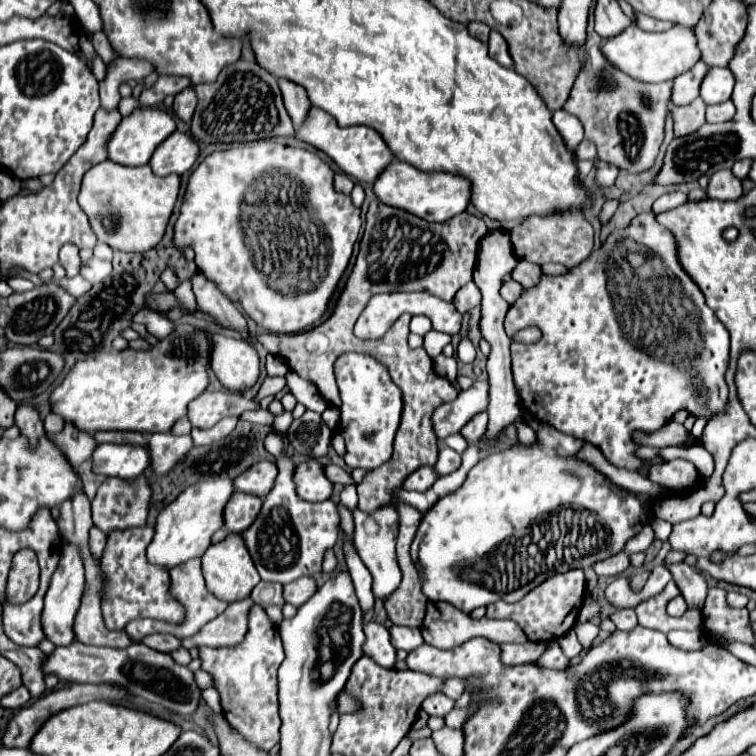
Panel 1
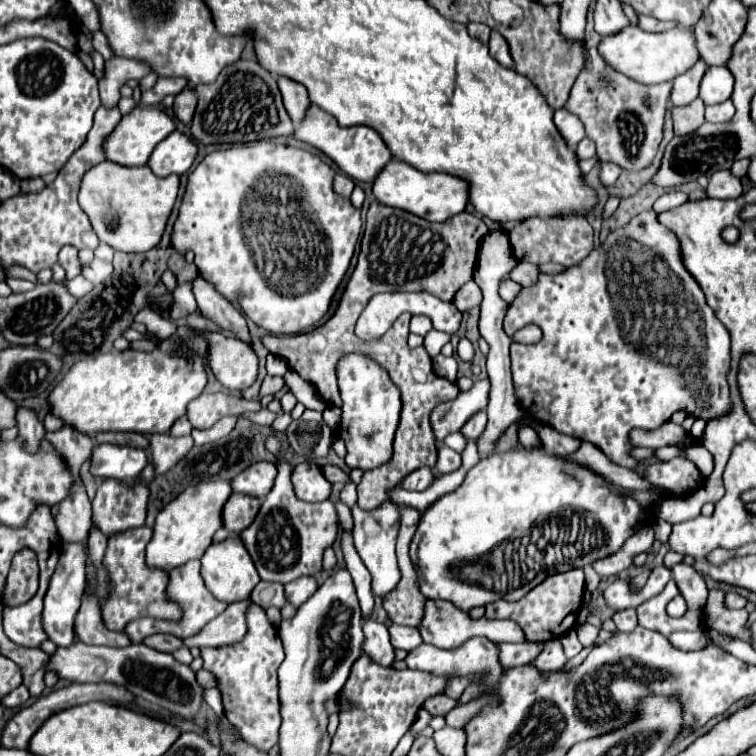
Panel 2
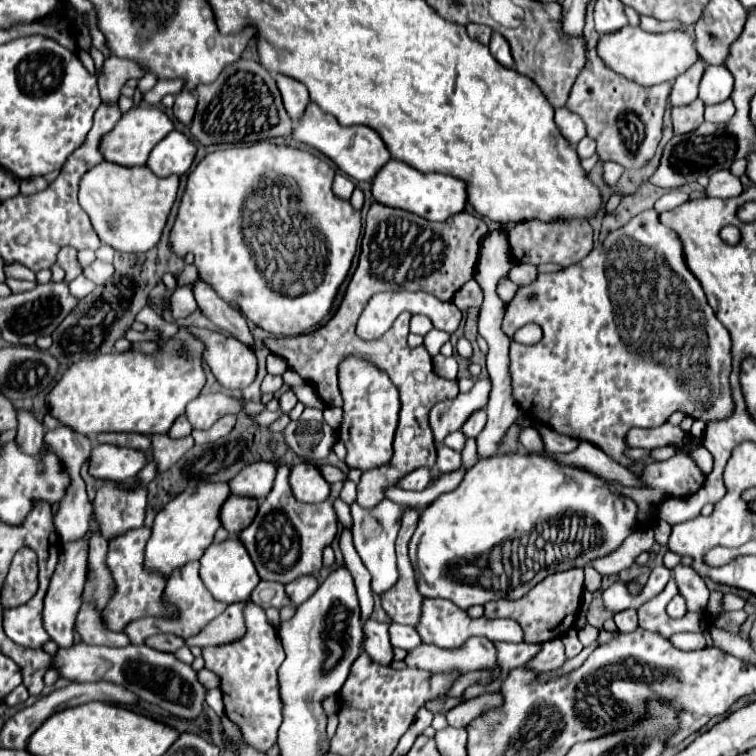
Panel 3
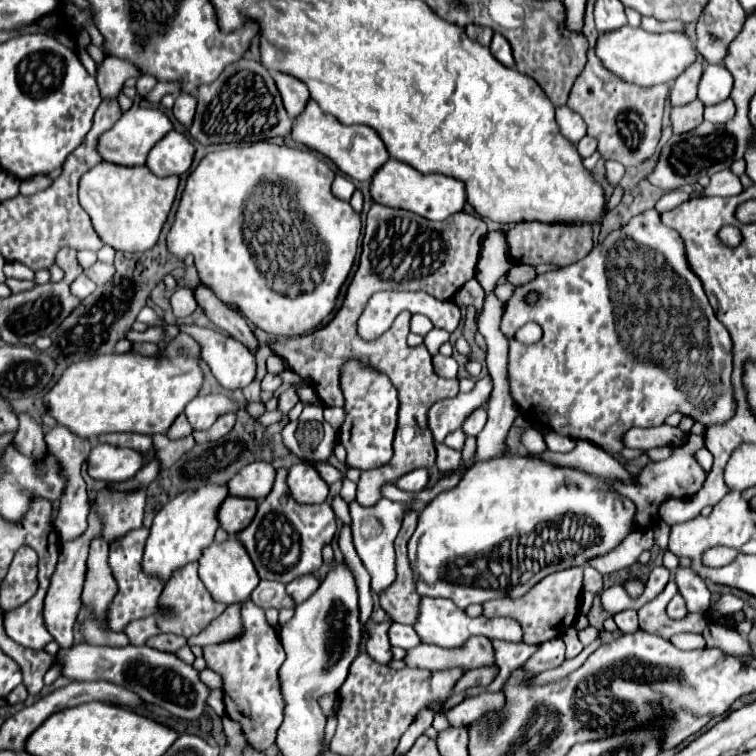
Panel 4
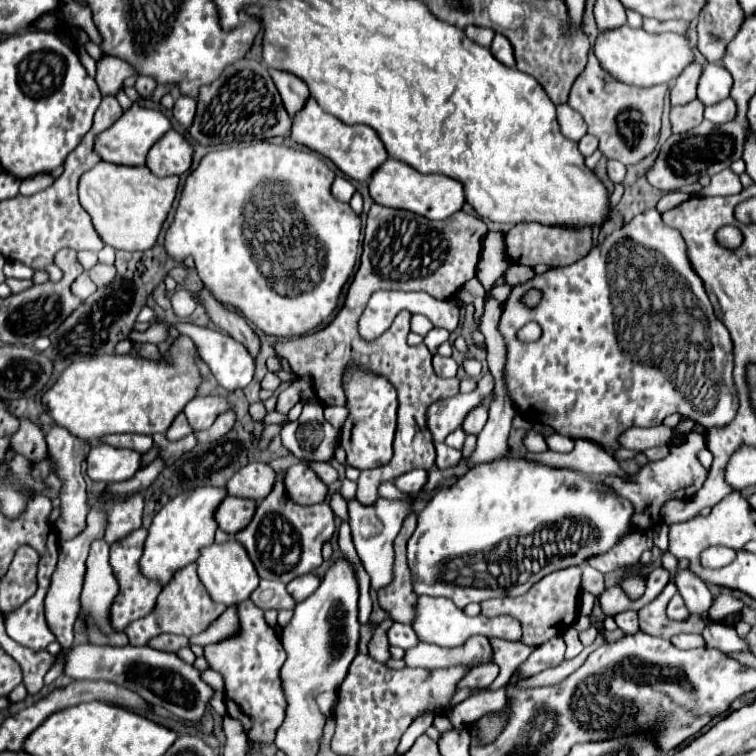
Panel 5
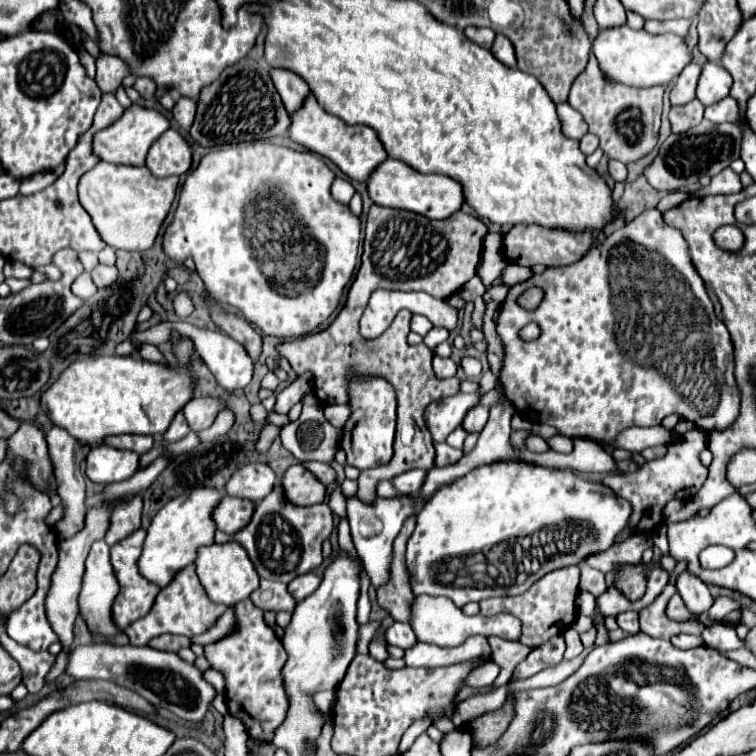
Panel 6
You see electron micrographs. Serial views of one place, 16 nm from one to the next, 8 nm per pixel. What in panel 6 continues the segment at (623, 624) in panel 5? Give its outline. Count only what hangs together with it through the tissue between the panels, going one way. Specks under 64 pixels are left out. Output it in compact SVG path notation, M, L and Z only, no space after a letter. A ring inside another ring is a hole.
M632 610L622 612L622 614L616 616L616 622L628 634L636 634L640 630L640 626L638 626L638 612L632 612Z

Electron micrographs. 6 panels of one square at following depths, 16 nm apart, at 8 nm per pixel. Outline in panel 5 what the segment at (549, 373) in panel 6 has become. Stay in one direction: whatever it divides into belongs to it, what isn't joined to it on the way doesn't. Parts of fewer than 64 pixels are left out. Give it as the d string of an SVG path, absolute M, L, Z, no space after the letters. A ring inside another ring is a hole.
M646 210L606 236L606 240L600 246L594 246L582 260L548 270L530 282L516 286L504 304L500 332L508 340L506 384L518 410L534 420L538 416L540 424L550 424L562 436L602 444L610 454L616 454L622 448L618 438L624 430L632 426L660 426L664 418L674 412L704 428L728 424L728 420L736 416L732 340L726 326L716 318L702 280L692 272L686 256L682 236L674 228L664 226L660 212ZM640 268L650 270L650 306L640 306L638 302L642 298L642 286L638 284ZM532 288L540 290L542 298L538 306L528 308L522 304L522 298ZM528 322L538 322L542 328L542 338L534 344L516 340L516 332Z

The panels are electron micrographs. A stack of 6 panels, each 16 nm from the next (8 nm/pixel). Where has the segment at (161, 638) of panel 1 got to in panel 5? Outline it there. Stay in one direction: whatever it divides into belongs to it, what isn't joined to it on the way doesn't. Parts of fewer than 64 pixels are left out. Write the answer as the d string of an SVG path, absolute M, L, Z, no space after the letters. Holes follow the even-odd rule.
M160 634L148 640L148 646L164 652L178 652L182 646L188 646L188 638L176 636L176 634Z

